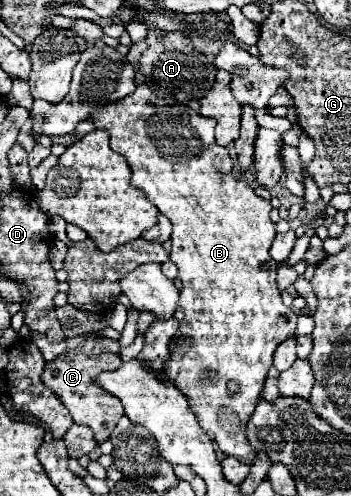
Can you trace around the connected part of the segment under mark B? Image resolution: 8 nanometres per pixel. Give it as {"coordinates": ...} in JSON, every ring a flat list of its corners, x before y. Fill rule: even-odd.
{"coordinates":[[140,84,134,94,102,106,90,118,96,128,110,134,110,148,128,160,132,184,172,222,170,260,178,266,184,288,174,312,180,328,170,342,166,376,170,376,182,394,194,402,200,426,214,438,218,448,226,456,230,454,252,466,256,452,246,440,246,424,262,396,264,380,272,366,272,354,282,340,294,336,298,320,298,314,282,302,276,284,278,264,274,264,274,258,270,256,270,244,276,236,268,216,272,204,270,200,256,196,244,178,232,174,234,162,228,150,214,140,214,120,200,116,186,104,170,104,156,98,146,84],[230,382,238,386,234,394,228,388]]}

